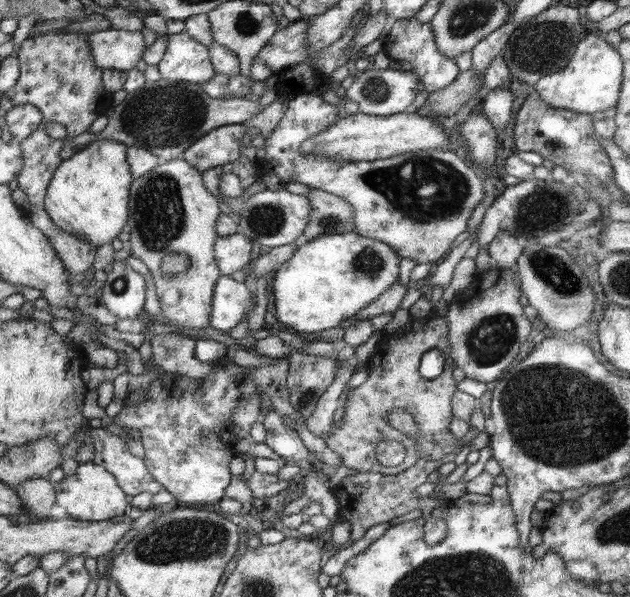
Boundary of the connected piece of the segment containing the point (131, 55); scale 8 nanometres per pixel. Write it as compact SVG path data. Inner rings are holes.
M109 28L92 32L85 40L99 68L131 71L146 48L142 36L140 31Z

